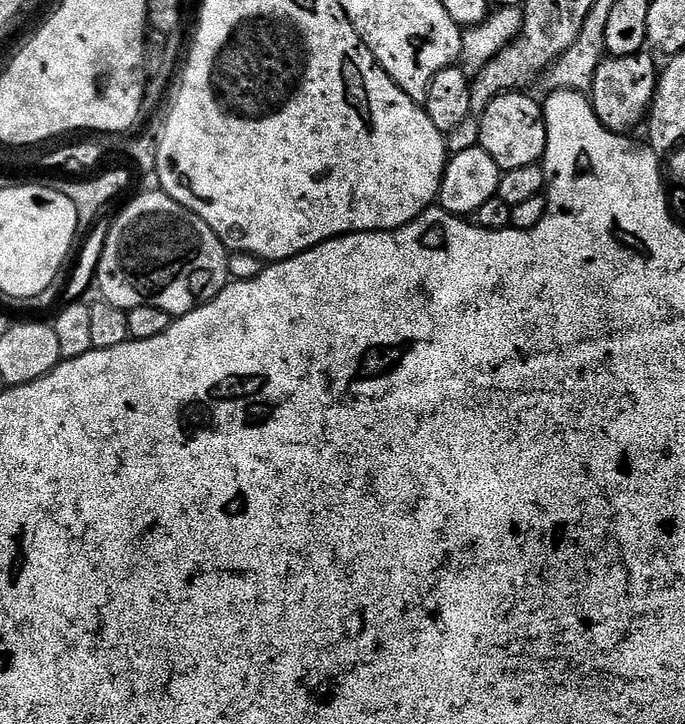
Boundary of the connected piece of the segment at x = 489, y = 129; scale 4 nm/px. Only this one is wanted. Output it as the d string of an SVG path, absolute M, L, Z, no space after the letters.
M505 90L499 96L493 96L484 111L479 113L480 142L478 147L486 150L490 158L500 167L501 173L519 170L522 166L540 164L544 159L548 131L544 121L541 101L532 96L523 96L520 92Z

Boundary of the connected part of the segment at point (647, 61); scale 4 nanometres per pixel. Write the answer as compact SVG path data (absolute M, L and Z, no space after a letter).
M645 50L629 56L608 56L601 60L594 74L594 82L590 99L597 118L611 132L627 133L636 123L643 121L649 115L652 102L656 99L658 83L657 57L651 51Z

